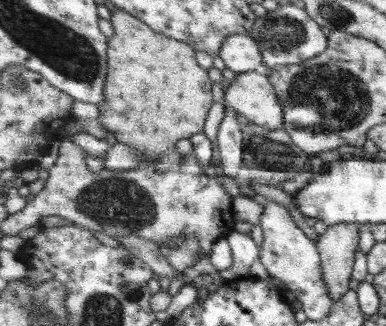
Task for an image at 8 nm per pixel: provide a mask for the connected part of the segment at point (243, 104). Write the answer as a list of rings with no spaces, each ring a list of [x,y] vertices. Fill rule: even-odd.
[[[264,65],[258,66],[254,71],[238,73],[224,91],[223,103],[225,106],[230,106],[236,112],[244,115],[249,123],[270,129],[281,129],[285,122],[285,108],[278,101],[277,94],[273,90],[273,84],[270,83],[266,75]]]

